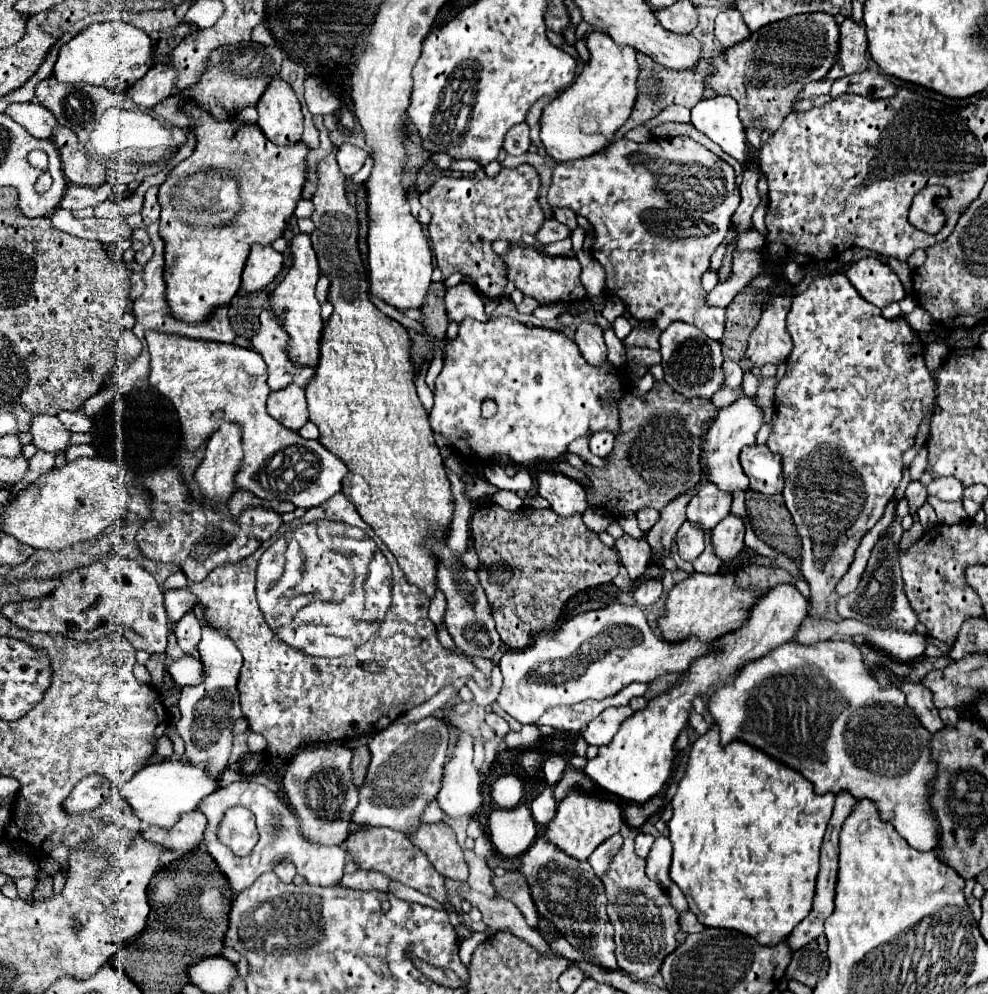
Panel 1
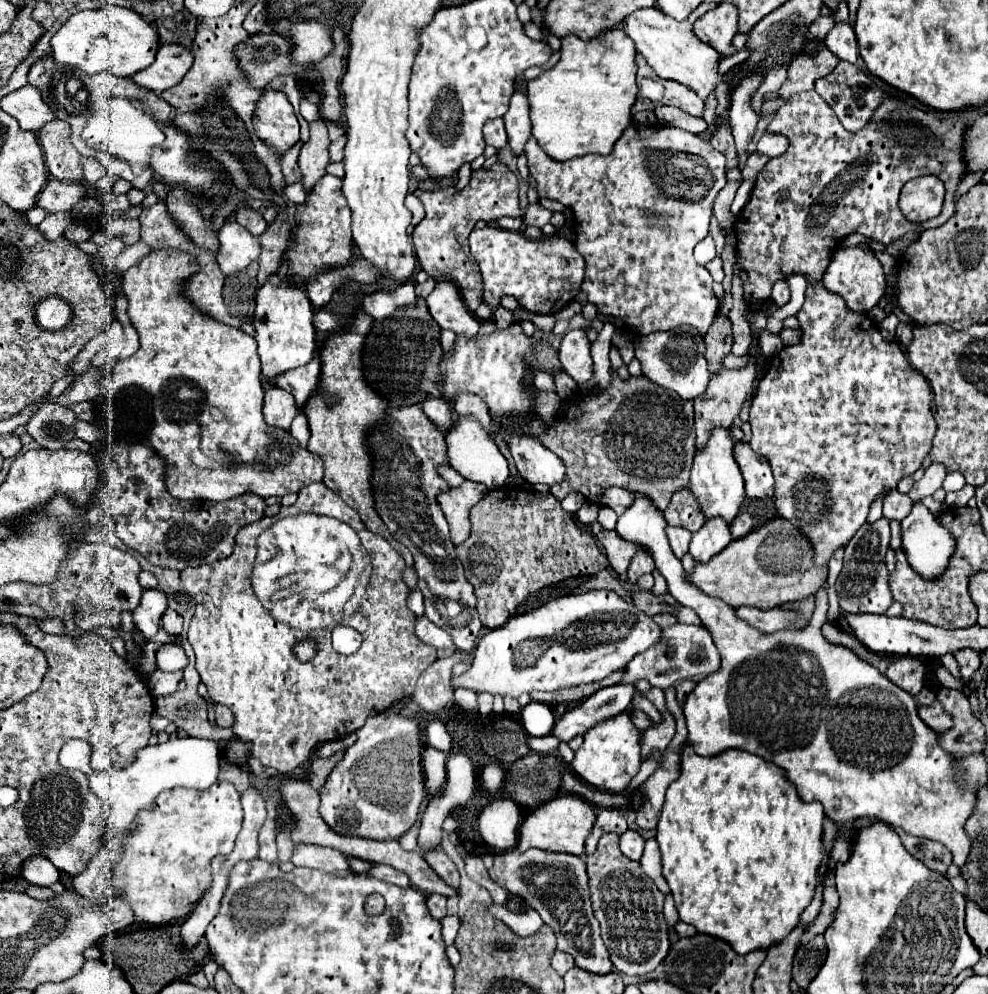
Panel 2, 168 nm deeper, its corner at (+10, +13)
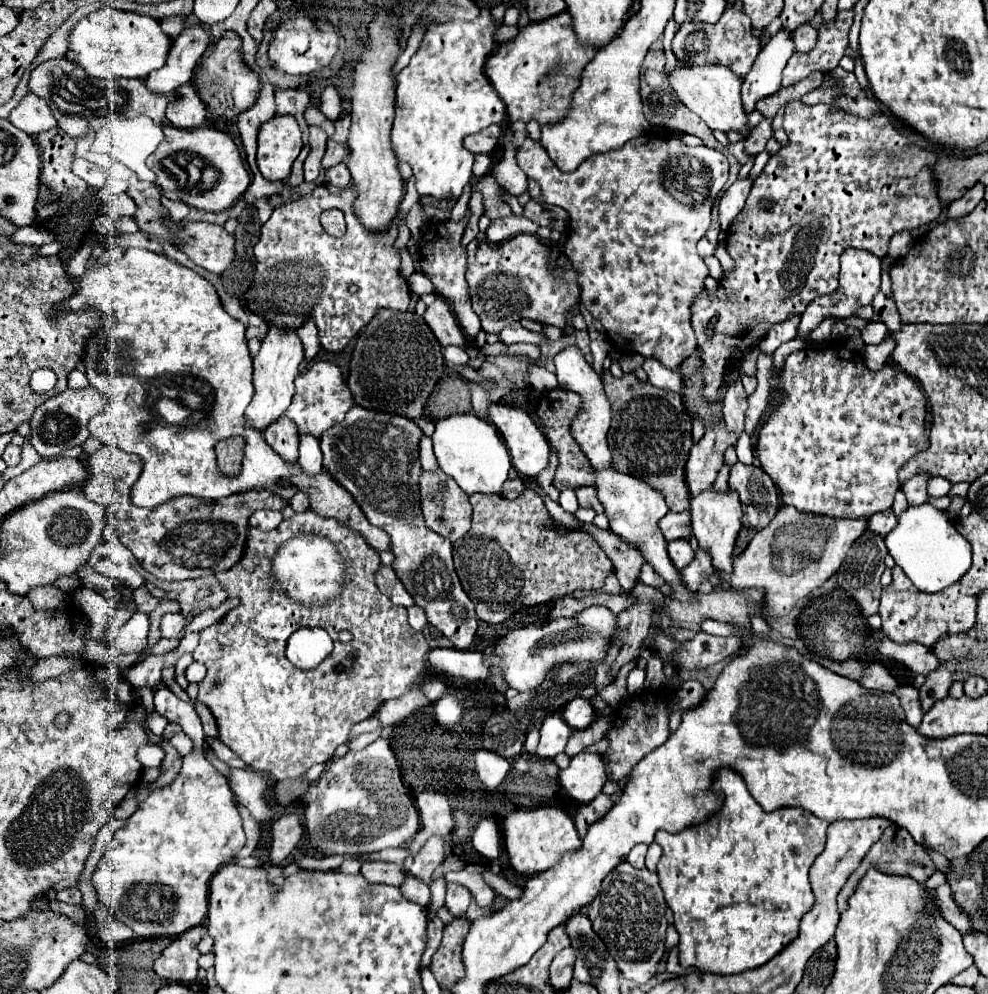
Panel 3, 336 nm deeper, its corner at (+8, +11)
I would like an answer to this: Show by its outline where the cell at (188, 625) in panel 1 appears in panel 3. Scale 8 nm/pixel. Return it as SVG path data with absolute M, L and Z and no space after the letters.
M168 613L162 617L162 623L160 623L162 637L168 637L168 639L176 637L182 627L184 627L184 617L180 613Z

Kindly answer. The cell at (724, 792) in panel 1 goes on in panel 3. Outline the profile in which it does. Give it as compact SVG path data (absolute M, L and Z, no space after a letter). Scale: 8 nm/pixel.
M720 769L714 789L724 793L724 805L706 823L688 827L676 835L666 831L656 833L656 843L662 847L658 879L680 935L680 965L684 969L696 967L700 973L734 975L764 965L798 937L800 919L814 907L808 871L824 849L828 821L800 807L784 807L766 813L732 769Z

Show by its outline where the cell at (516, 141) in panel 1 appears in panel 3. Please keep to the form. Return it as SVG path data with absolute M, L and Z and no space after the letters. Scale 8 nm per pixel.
M490 125L488 129L482 129L480 133L468 135L464 139L464 147L468 151L472 151L474 155L478 155L478 153L490 153L490 151L496 149L500 137L502 137L502 127L500 125Z

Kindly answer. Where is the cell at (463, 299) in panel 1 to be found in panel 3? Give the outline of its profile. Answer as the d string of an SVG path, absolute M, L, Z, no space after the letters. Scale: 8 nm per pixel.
M436 297L436 301L426 309L424 321L432 329L434 337L440 341L442 347L460 345L466 349L466 353L470 357L478 355L478 351L472 345L468 345L464 333L460 333L460 325L456 325L456 321L452 321L452 309L448 309L448 303L442 297Z

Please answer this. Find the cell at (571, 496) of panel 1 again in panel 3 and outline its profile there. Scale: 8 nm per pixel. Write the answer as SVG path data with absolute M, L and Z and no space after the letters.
M492 403L488 409L488 417L490 421L496 425L496 429L500 431L506 449L510 453L510 459L514 463L514 467L522 473L522 475L530 475L536 477L546 465L548 465L548 457L550 457L550 447L546 437L540 433L540 429L534 425L534 421L530 419L530 415L520 409L520 407L512 407L512 405L502 405L502 403Z

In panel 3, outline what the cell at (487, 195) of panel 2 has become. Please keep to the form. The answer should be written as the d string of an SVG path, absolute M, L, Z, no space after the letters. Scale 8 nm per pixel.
M470 211L466 213L466 217L460 223L454 223L454 221L432 223L432 227L428 229L428 233L424 235L424 241L422 241L422 263L420 265L422 265L422 273L434 283L434 289L438 291L438 295L450 303L452 313L456 315L468 341L474 341L476 335L480 333L480 319L476 317L476 313L472 313L472 307L468 301L468 287L466 287L468 283L464 279L466 249L460 245L468 215L470 215Z

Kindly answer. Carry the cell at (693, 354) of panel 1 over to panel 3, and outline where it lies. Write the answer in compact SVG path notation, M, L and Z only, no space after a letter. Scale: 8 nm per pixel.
M646 359L642 369L648 373L648 381L654 385L654 387L662 387L662 389L672 389L672 391L678 391L682 389L682 381L680 381L680 373L678 371L670 371L670 369L664 369L664 365L660 365L658 361L652 361L652 359Z

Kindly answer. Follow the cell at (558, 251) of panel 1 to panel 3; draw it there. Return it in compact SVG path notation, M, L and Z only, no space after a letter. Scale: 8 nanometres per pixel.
M508 215L508 217L500 217L494 219L488 229L486 229L486 241L490 245L498 245L502 241L508 241L510 237L518 235L518 233L528 233L534 235L538 229L536 223L532 223L526 217L518 217L518 215Z

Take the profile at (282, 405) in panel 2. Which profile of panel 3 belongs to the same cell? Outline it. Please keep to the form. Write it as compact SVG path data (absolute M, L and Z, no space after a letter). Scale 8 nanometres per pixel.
M282 417L276 425L268 427L264 433L264 439L272 447L272 451L280 455L286 463L298 461L300 437L296 437L296 431L292 429L292 423L286 417Z

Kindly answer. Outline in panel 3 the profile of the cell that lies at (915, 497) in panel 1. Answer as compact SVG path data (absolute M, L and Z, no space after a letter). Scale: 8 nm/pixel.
M888 509L888 511L880 511L880 513L876 513L876 515L870 517L868 531L884 537L884 535L888 535L892 531L894 525L896 525L896 515L892 513L892 509Z

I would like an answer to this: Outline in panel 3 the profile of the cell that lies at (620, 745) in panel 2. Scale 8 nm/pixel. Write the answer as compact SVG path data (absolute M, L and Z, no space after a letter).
M578 753L570 759L568 769L558 773L558 783L564 795L574 803L588 803L600 795L604 777L604 761L596 753Z

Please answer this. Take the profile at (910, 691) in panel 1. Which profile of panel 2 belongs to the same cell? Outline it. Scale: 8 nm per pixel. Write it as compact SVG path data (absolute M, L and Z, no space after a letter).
M918 705L918 715L936 733L942 733L942 731L946 731L946 729L952 727L952 719L944 713L942 707L922 707L922 705Z

